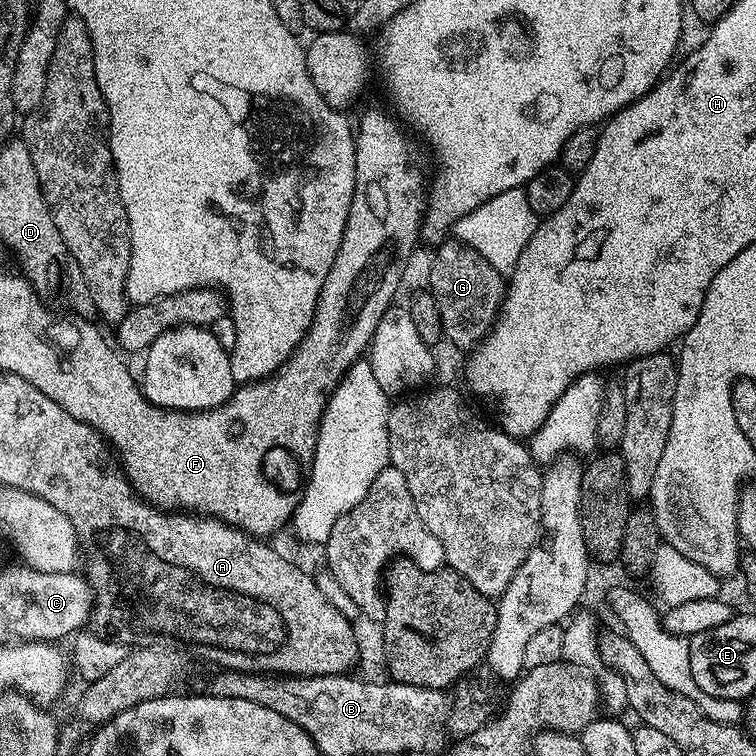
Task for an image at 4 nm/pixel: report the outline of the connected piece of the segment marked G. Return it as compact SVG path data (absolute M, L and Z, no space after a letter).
M459 238L451 239L445 239L445 244L437 250L432 269L428 272L427 287L433 298L440 301L440 312L444 312L444 324L448 324L448 332L452 332L460 344L472 344L472 340L476 340L476 336L488 328L488 320L494 323L500 315L506 280L501 272L490 266L490 262L486 262L486 258L482 258L478 250Z

